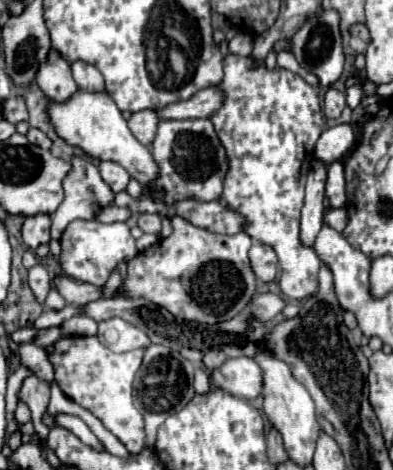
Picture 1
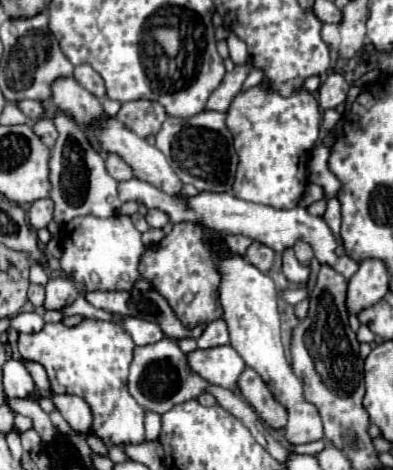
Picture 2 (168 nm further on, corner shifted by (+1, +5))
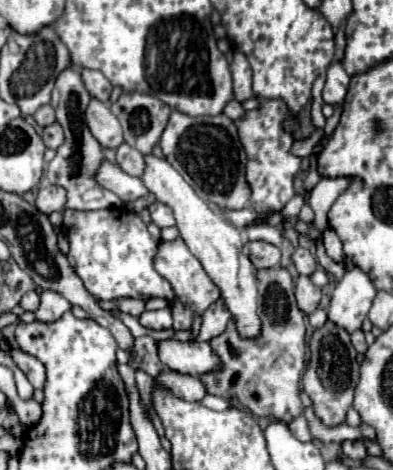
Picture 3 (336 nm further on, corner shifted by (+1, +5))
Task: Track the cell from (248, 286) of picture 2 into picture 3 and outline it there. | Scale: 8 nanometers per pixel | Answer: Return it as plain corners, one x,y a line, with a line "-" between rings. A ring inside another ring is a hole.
146,156
146,170
142,176
144,186
156,194
156,200
164,202
166,206
172,208
176,216
176,228
180,230
182,240
190,248
190,252
202,262
204,270
208,276
214,280
214,284
220,288
220,294
226,300
226,306
230,314
236,318
238,332
244,338
254,338
260,334
260,318
256,314
256,298
258,298
258,288
256,288
256,268
252,266
250,258
242,252
242,236
240,230
232,224
228,224
222,216
214,214
210,206
200,200
200,196
192,190
190,184
184,182
184,178
164,160
156,156

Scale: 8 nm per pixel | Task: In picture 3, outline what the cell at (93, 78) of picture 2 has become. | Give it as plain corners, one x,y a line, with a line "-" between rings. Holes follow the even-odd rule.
82,70
82,80
84,80
84,84
86,84
92,98
98,98
100,102
108,102
110,92
112,92
112,84
102,72

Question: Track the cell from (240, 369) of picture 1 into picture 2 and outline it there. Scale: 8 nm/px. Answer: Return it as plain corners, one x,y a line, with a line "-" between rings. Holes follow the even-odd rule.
228,344
210,350
196,350
188,354
188,362
196,374
206,378
206,382
226,390
238,390
238,378
246,368
242,356

